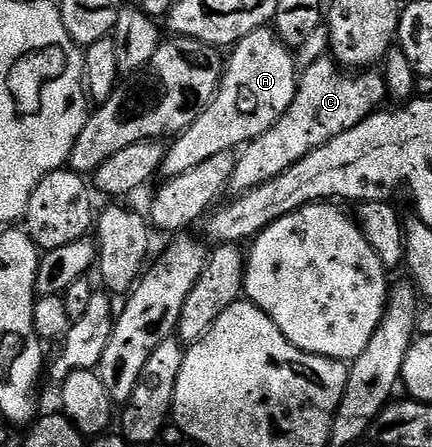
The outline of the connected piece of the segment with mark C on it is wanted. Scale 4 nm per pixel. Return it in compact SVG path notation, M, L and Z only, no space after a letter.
M328 56L310 63L305 70L303 67L296 84L294 104L290 104L290 108L286 108L286 112L278 120L278 124L274 124L274 128L270 128L270 132L258 136L239 151L236 167L232 173L231 189L236 189L236 192L253 190L255 186L266 184L266 180L274 180L274 176L286 172L286 168L290 168L298 160L302 160L302 156L306 156L311 150L316 150L322 144L334 140L334 136L338 136L343 130L354 128L359 122L376 113L378 108L385 105L387 98L388 87L384 85L383 73L349 72Z

